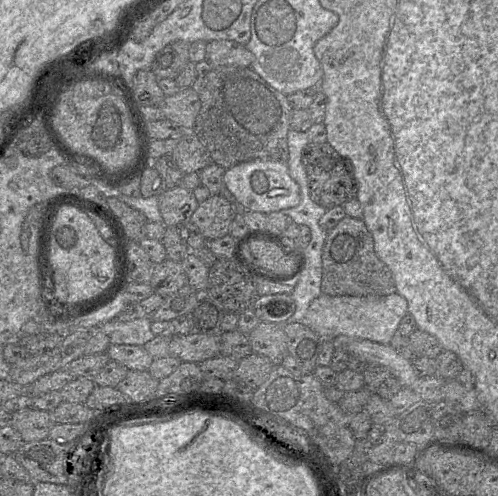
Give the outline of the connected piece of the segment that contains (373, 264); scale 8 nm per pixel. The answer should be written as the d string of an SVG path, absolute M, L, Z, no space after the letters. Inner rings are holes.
M346 215L346 217L340 220L334 228L332 228L331 230L328 230L326 240L324 243L323 253L322 253L321 290L322 290L322 294L326 294L330 296L388 296L396 292L396 286L394 283L392 272L390 271L388 266L376 254L372 234L367 228L363 219L352 218Z

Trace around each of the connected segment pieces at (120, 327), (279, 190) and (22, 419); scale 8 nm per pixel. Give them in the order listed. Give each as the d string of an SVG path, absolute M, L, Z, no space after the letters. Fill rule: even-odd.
M143 317L132 321L114 319L97 328L101 328L109 337L111 345L143 346L155 337L151 331L151 323L151 317Z
M255 159L225 169L224 185L248 211L269 214L291 209L301 201L298 184L292 179L287 162Z
M33 407L13 413L10 424L24 443L47 439L53 425L51 413Z

